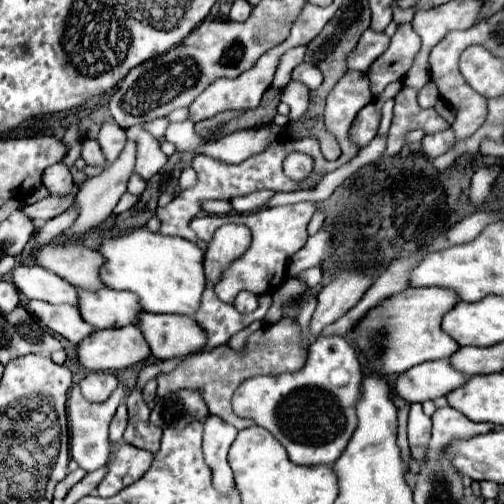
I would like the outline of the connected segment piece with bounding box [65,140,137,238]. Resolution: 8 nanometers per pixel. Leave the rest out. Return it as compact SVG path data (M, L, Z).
M127 140L123 152L119 154L119 158L110 166L106 168L101 174L87 179L87 183L78 187L75 204L79 206L79 216L77 220L73 222L73 226L69 230L65 230L67 236L71 238L79 238L79 234L91 230L91 228L97 228L115 208L115 202L121 198L121 194L127 190L127 182L133 174L133 166L135 166L135 150L137 150L137 144Z

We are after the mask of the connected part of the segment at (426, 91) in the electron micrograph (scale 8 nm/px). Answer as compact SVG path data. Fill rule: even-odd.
M427 82L425 88L419 90L419 106L421 108L433 108L437 104L437 88L433 88L433 82Z

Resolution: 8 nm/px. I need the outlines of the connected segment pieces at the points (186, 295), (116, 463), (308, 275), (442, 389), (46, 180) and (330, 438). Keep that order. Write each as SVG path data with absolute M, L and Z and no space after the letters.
M135 228L121 236L105 236L95 248L103 258L103 266L99 270L101 282L113 290L129 290L137 294L139 304L145 312L155 314L187 314L191 316L199 308L199 298L205 288L205 274L203 274L203 250L195 244L187 242L179 236L165 236L161 232L151 232L147 228Z
M127 442L111 444L111 456L107 464L107 474L97 486L97 494L103 498L115 496L125 486L131 486L149 470L153 454L141 448L135 448Z
M313 267L312 269L305 270L296 276L298 280L314 288L318 285L316 282L322 280L322 267Z
M433 360L413 366L395 380L395 394L407 402L425 402L449 394L465 382L465 374L453 370L449 360Z
M53 164L43 174L43 184L51 194L67 194L75 184L65 164Z
M319 336L301 370L245 380L233 394L233 410L269 430L285 446L291 462L333 464L357 428L355 406L361 398L361 380L357 350L341 336Z

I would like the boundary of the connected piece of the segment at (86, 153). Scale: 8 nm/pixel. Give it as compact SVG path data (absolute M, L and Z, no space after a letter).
M83 140L83 152L81 158L89 164L89 166L107 166L107 160L97 144L97 140Z

